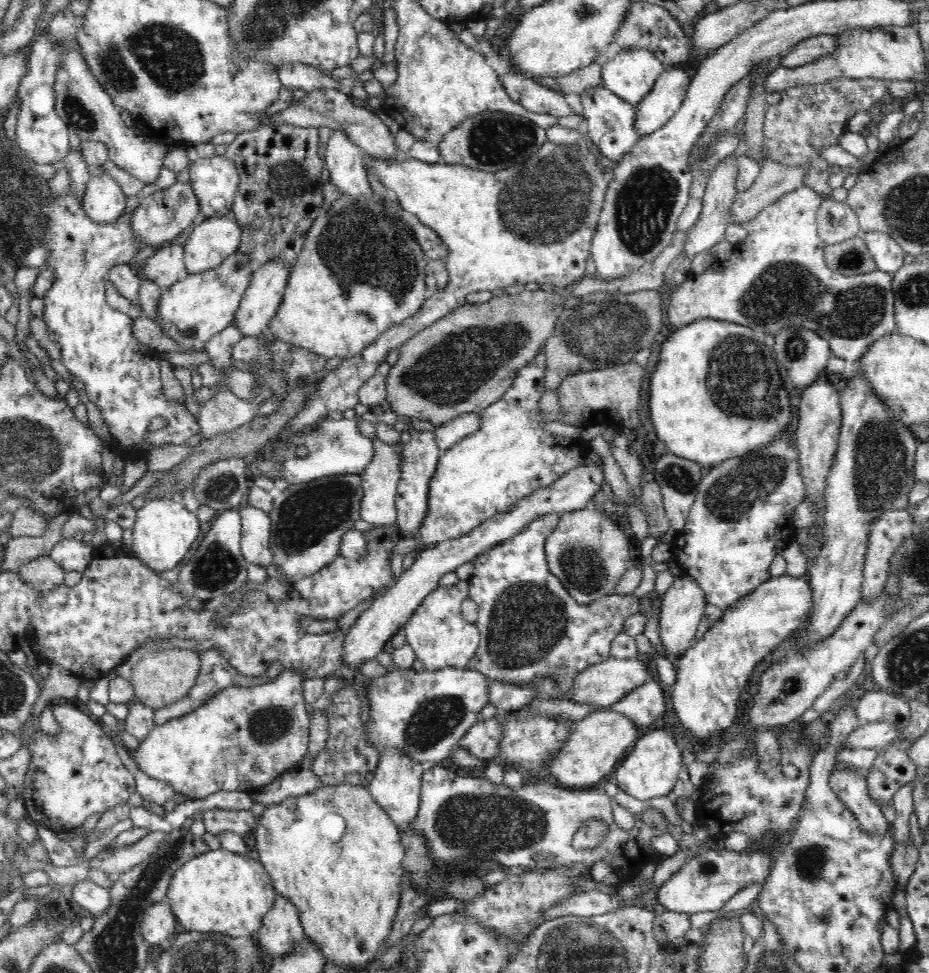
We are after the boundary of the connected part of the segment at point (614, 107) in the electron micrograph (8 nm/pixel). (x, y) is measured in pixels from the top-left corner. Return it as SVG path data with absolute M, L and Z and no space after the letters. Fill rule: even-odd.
M604 84L591 86L579 95L584 107L584 118L588 121L587 135L598 146L598 150L615 164L640 138L640 134L634 131L635 106L618 97Z

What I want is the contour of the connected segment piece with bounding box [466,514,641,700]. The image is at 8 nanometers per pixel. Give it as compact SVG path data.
M548 514L536 521L532 522L524 532L518 534L515 538L510 538L508 541L502 541L496 546L493 546L488 552L482 553L476 560L474 560L473 576L469 581L469 598L478 605L477 627L480 631L480 646L476 651L474 658L468 662L468 669L482 671L484 675L488 675L490 680L510 681L512 683L534 683L538 685L538 698L540 699L554 699L563 700L565 692L571 687L573 678L584 667L595 665L597 662L604 662L610 658L612 639L623 630L624 622L630 616L640 613L641 602L639 598L634 595L618 596L610 594L604 596L593 603L582 606L576 603L576 600L568 593L567 588L563 586L562 581L550 570L548 565L548 557L546 557L545 544L546 540L552 535L552 532L558 526L561 516L558 514Z

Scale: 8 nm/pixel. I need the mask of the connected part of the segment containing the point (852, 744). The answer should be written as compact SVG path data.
M887 722L872 724L860 724L857 730L846 740L845 748L856 749L879 749L890 745L899 735L896 727Z

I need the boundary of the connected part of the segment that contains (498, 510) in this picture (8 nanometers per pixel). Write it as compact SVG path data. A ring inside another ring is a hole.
M540 350L538 356L520 370L509 389L496 402L476 412L480 417L479 427L472 434L461 438L450 450L442 452L431 481L428 517L415 536L420 546L428 548L435 542L464 536L478 528L484 520L508 512L522 498L528 498L540 488L554 484L578 466L586 465L586 455L592 451L590 443L581 438L567 438L544 430L540 400L544 392L548 391L544 386L545 374L546 355L544 350Z

